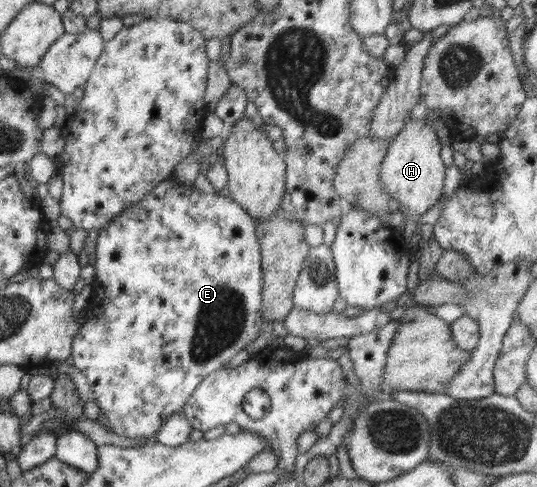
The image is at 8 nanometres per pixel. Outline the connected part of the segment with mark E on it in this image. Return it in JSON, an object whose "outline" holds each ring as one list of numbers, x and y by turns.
{"outline":[[172,173,149,191,147,196,128,206,118,217,111,219,110,225,100,231,100,237,96,241,96,253,89,266,93,269,93,279,96,281,92,285,94,295,89,297,90,317,79,326,78,333,74,336,69,362,86,376,100,410,98,423,102,427,125,438,151,439,170,415,182,411,183,405,204,377,227,365,247,343,255,341,261,330,264,322,261,312,263,273,255,221,244,207,232,198,220,196,217,191,206,194,195,185,189,186,180,182]]}

